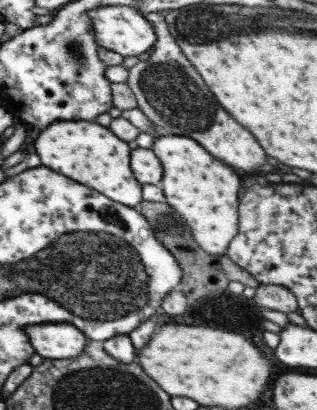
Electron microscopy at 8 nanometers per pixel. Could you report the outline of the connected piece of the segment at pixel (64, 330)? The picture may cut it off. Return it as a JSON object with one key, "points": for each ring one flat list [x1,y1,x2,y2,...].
{"points":[[44,323,25,331,33,352,43,359,76,358,87,341,83,332,68,323]]}

